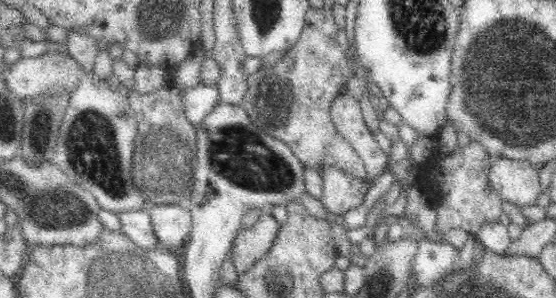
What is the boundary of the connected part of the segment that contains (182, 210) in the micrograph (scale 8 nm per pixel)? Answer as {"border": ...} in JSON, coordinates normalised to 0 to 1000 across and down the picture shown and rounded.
{"border":[[[335,685],[270,688],[268,711],[286,822],[308,846],[335,819],[344,772],[344,715]]]}

